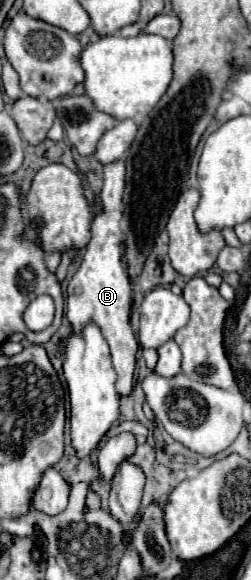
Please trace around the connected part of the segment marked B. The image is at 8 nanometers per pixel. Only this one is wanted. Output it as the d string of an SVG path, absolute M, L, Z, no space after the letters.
M112 161L104 165L104 187L100 193L104 211L94 217L92 221L92 239L86 245L86 251L82 255L80 267L76 275L68 283L68 309L66 317L72 323L74 331L84 331L88 323L96 323L104 335L104 339L110 345L112 351L112 363L118 373L116 391L120 397L132 395L134 389L134 369L136 369L136 353L138 353L138 341L132 329L132 303L134 293L128 281L128 273L122 267L122 229L120 229L120 205L124 195L124 183L126 183L126 167L124 161Z

